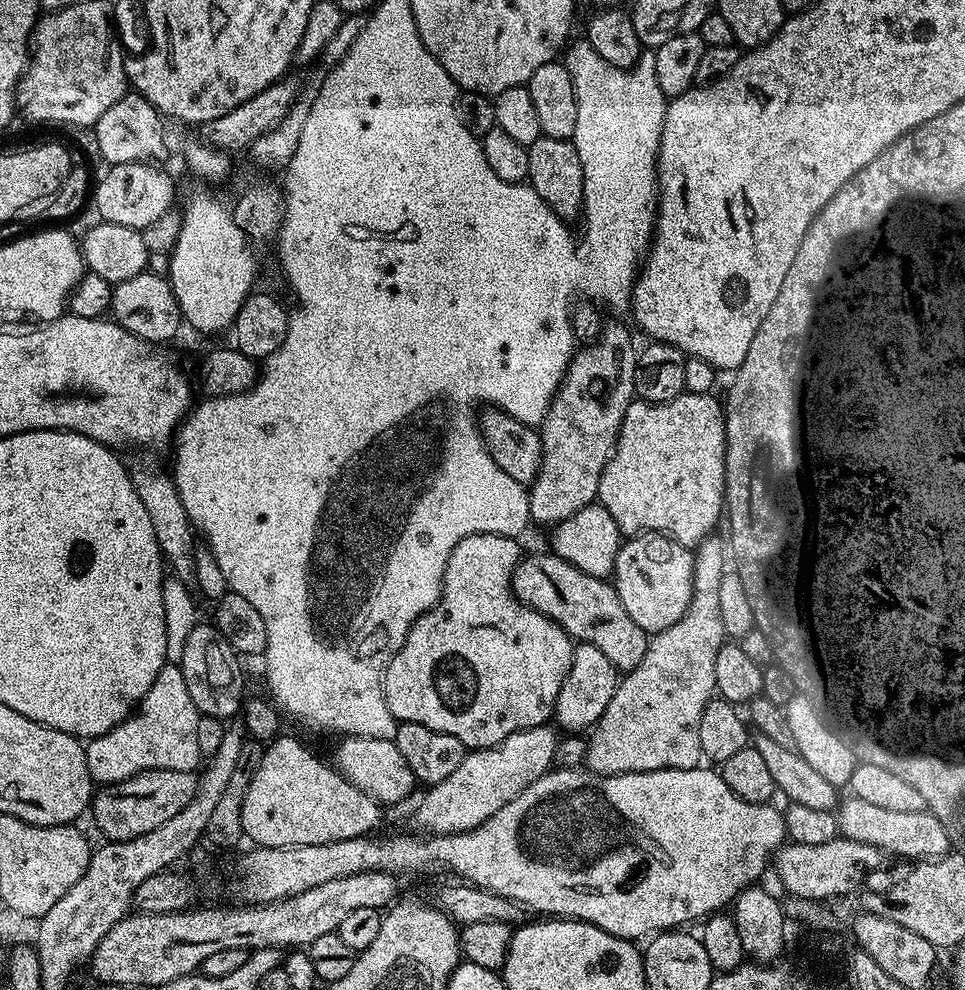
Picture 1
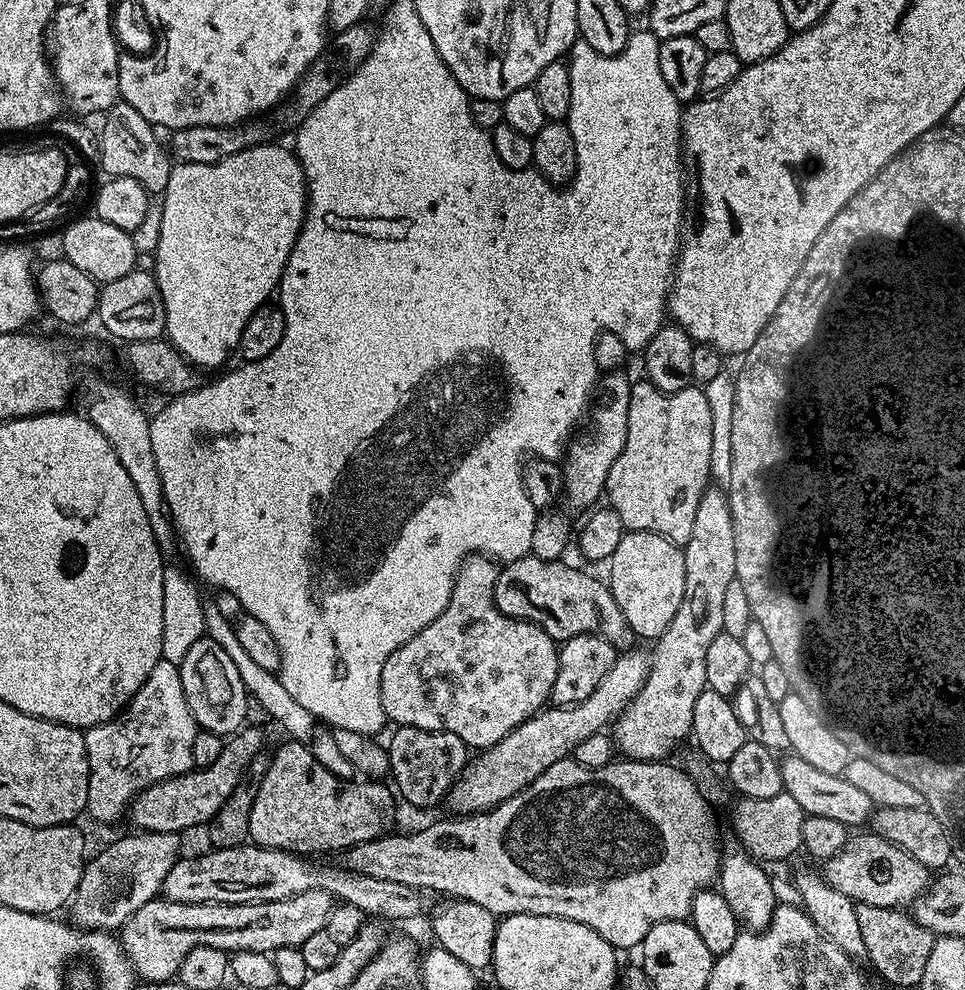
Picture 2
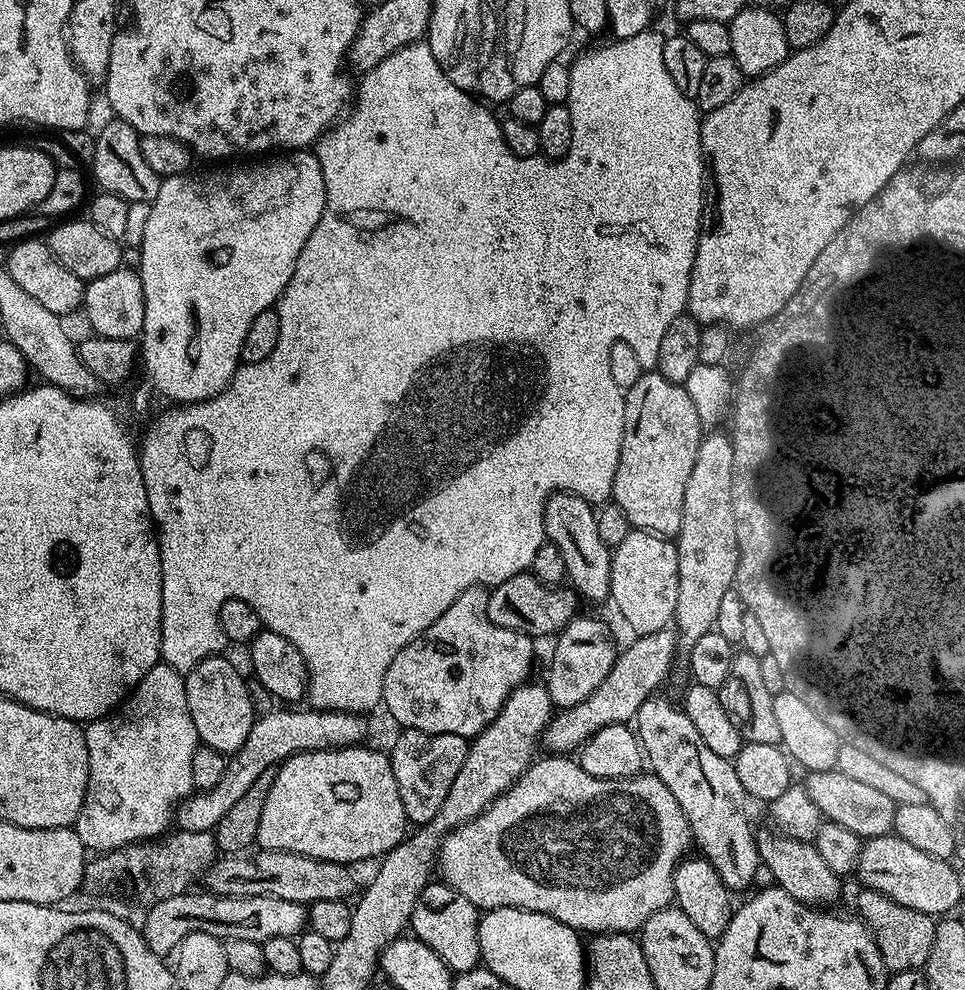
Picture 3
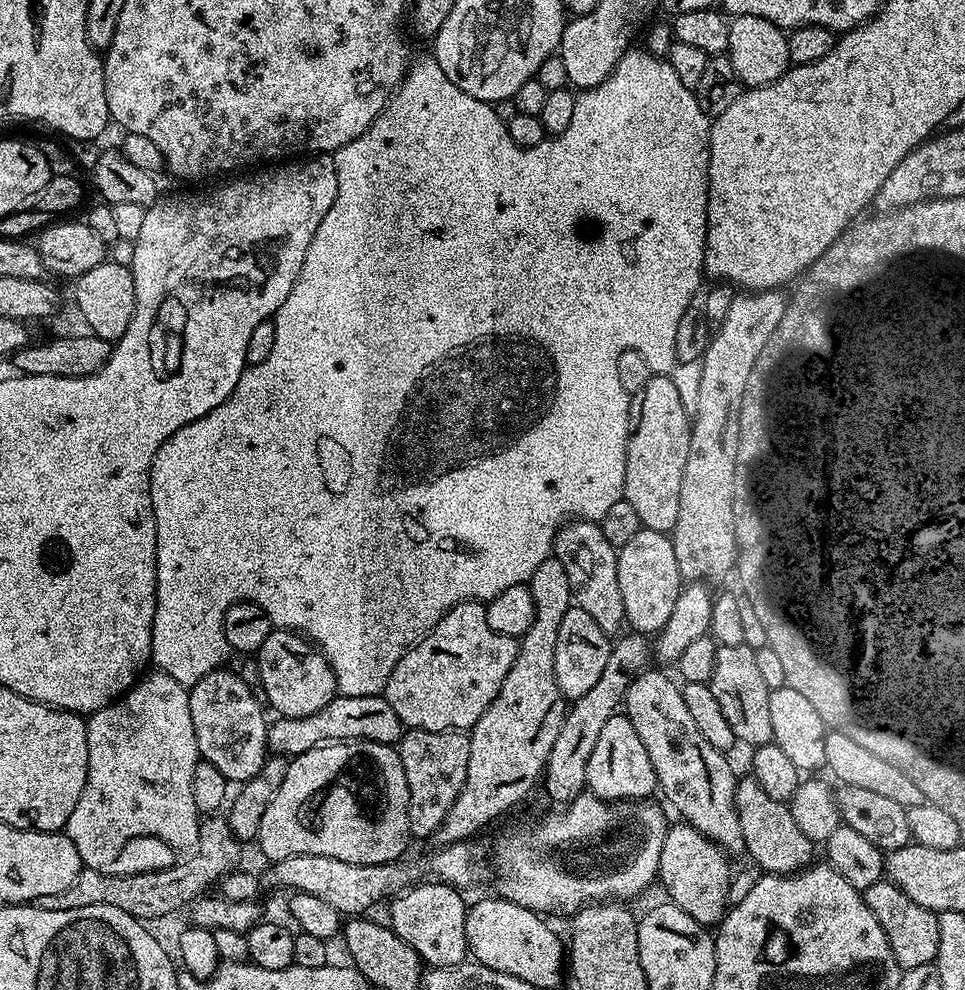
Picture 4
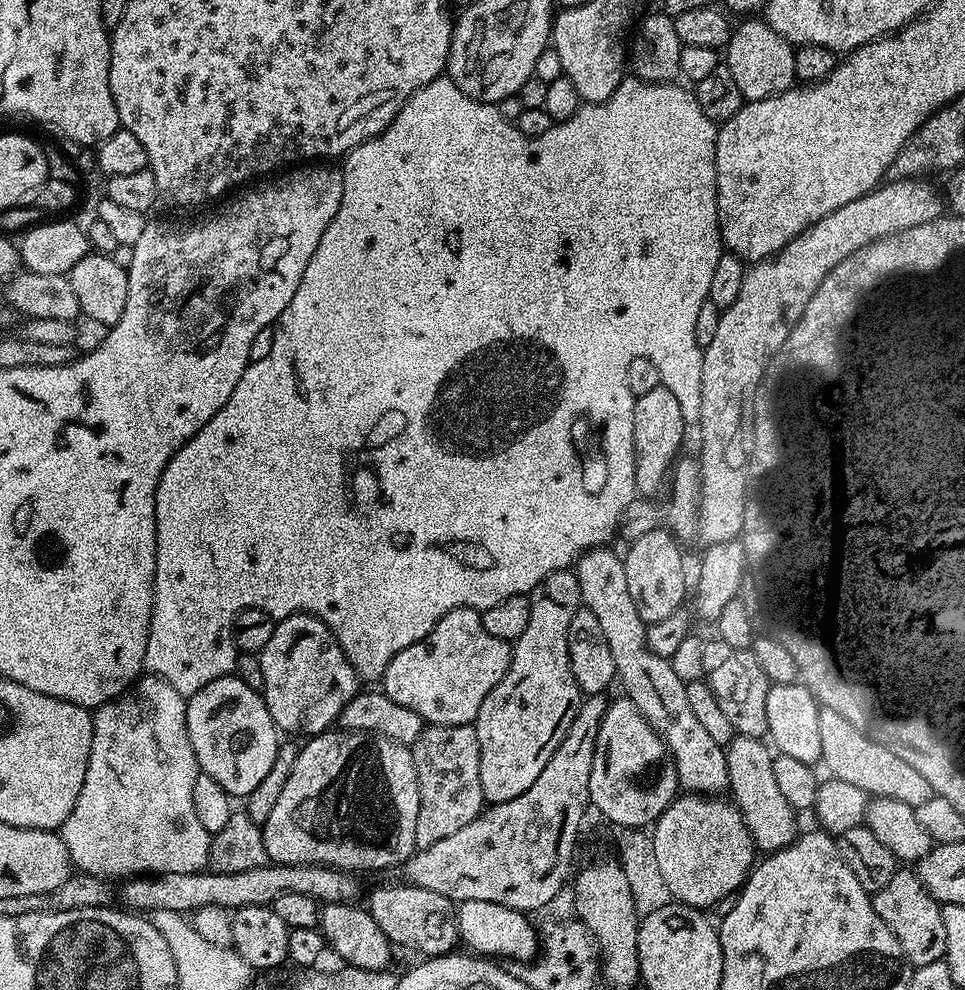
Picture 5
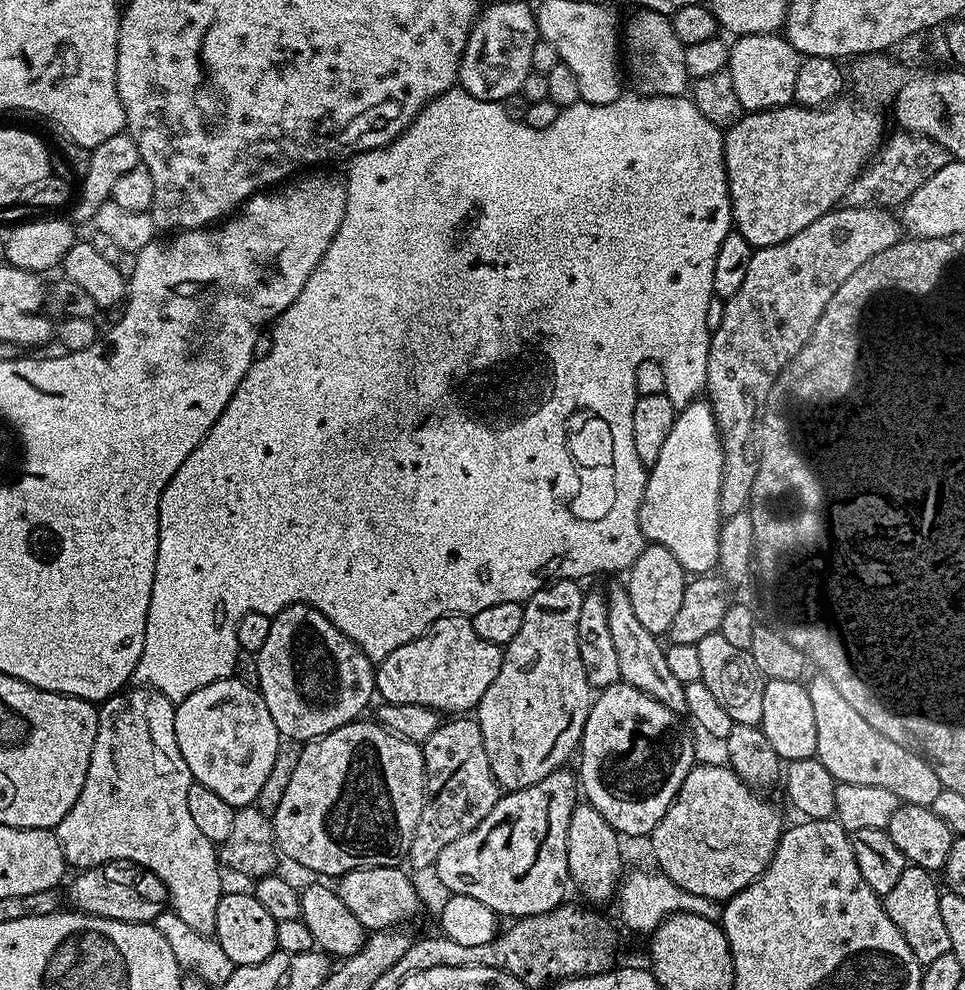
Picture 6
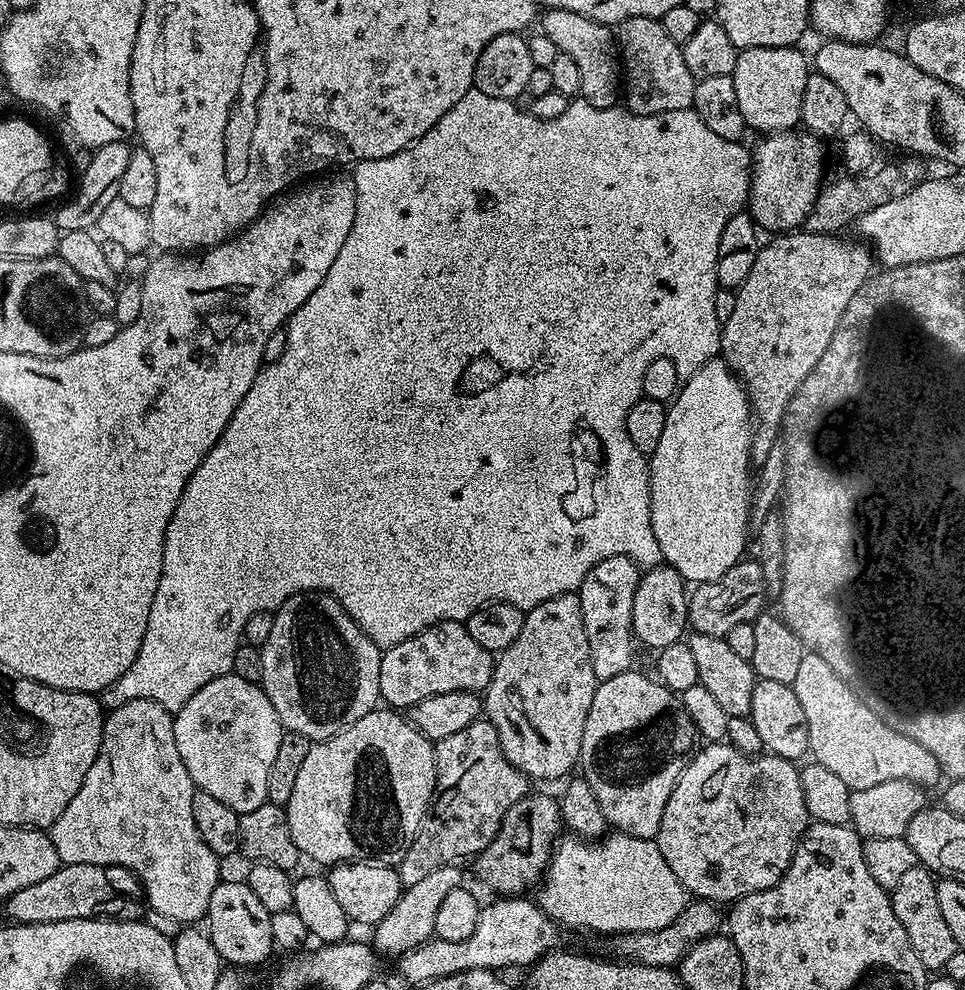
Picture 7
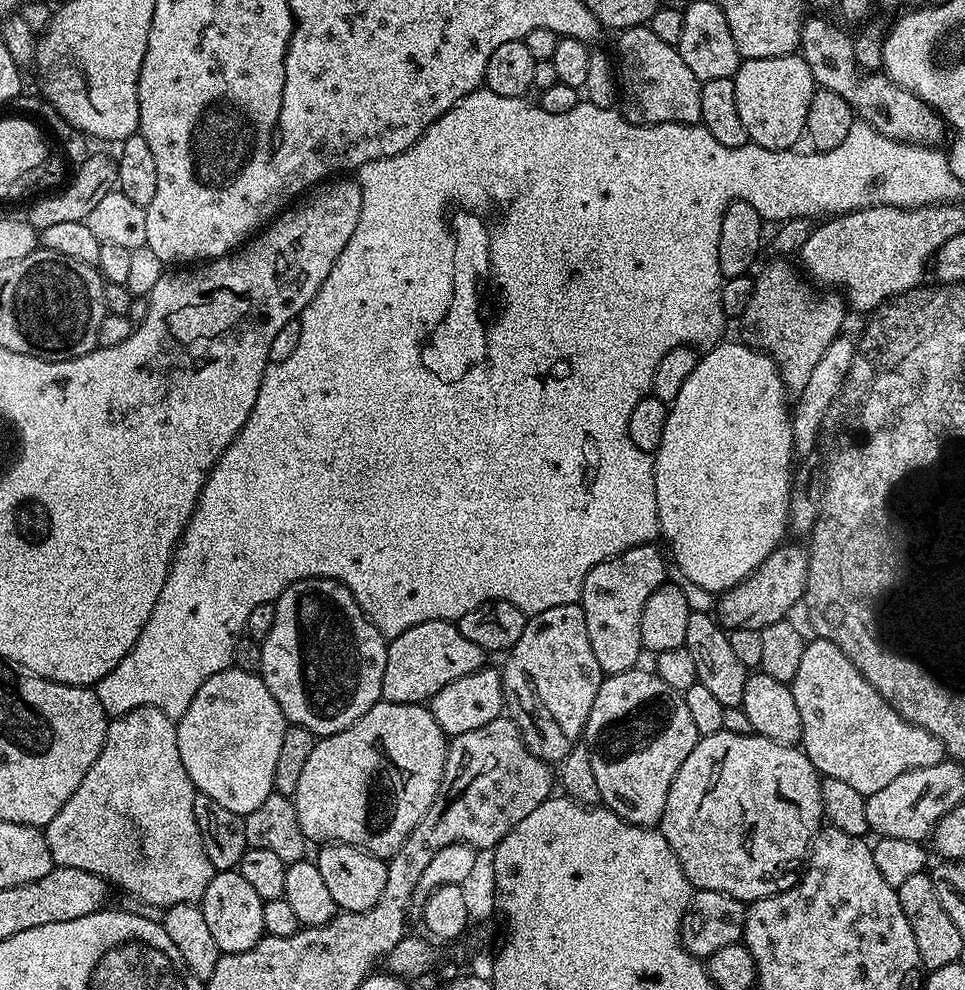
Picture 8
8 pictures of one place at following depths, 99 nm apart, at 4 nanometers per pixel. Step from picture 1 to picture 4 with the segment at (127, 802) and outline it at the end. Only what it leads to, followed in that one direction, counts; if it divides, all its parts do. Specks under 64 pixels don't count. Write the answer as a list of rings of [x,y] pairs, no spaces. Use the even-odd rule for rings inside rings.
[[[337,694],[318,714],[310,714],[306,718],[290,718],[282,716],[271,721],[268,730],[268,746],[275,755],[287,756],[289,758],[302,754],[311,748],[319,748],[322,744],[343,744],[346,740],[369,740],[379,744],[399,745],[400,737],[406,729],[398,714],[394,714],[394,706],[383,694],[379,696],[341,696]]]

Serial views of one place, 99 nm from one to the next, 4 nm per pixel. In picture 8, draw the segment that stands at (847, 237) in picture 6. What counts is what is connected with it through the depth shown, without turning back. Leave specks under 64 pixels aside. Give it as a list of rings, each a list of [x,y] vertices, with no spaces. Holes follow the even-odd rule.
[[[784,258],[773,259],[773,264],[768,264],[756,276],[752,293],[748,298],[748,305],[744,308],[742,321],[744,321],[743,343],[750,348],[756,348],[759,352],[766,352],[776,364],[780,377],[784,379],[784,387],[789,393],[798,394],[806,386],[807,378],[813,373],[814,366],[825,353],[826,348],[841,335],[840,327],[844,324],[844,312],[846,313],[846,301],[843,295],[828,290],[819,296],[817,289],[811,283],[806,282],[805,277],[799,271],[795,272],[789,262]]]

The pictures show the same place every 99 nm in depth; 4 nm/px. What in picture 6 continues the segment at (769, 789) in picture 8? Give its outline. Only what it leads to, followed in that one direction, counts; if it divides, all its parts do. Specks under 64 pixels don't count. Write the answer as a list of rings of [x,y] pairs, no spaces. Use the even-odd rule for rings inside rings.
[[[700,762],[688,771],[666,814],[662,814],[662,822],[658,822],[652,832],[650,843],[655,867],[670,878],[670,882],[695,896],[727,902],[753,884],[770,866],[786,821],[778,809],[760,801],[761,793],[755,787],[747,784],[735,770],[721,764]]]

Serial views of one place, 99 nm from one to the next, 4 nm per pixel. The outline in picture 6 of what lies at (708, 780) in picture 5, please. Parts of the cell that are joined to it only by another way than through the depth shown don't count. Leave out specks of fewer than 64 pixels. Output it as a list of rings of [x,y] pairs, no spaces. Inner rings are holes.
[[[623,583],[616,584],[612,589],[607,589],[606,619],[610,625],[610,635],[614,641],[614,651],[618,653],[618,670],[623,683],[634,686],[650,698],[662,702],[672,712],[686,713],[686,694],[682,682],[666,667],[665,645],[634,615],[634,606],[630,606],[630,594]]]

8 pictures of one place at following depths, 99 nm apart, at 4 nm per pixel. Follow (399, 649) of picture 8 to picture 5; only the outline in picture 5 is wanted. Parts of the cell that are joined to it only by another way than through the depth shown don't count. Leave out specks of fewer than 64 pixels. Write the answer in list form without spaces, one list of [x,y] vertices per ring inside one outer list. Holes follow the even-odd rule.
[[[455,608],[436,623],[426,638],[394,654],[382,677],[382,691],[398,706],[414,710],[425,725],[472,724],[482,702],[486,702],[486,694],[502,682],[511,657],[512,644],[489,634],[477,609]]]

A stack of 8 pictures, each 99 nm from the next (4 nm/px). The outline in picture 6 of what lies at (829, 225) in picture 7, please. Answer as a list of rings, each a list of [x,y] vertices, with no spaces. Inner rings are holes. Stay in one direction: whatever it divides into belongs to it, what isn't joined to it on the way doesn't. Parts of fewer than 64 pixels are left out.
[[[896,130],[891,136],[892,133],[881,143],[868,165],[852,179],[843,199],[847,207],[888,210],[893,207],[891,204],[902,206],[926,178],[934,178],[934,174],[949,162],[948,151],[929,136],[916,136],[903,130]]]

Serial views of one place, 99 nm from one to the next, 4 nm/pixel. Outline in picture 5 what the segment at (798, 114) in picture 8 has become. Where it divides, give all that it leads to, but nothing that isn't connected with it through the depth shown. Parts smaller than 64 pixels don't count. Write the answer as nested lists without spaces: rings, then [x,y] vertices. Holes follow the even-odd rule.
[[[744,18],[732,29],[726,49],[726,67],[734,74],[745,101],[777,96],[797,83],[794,74],[796,48],[760,18]],[[728,55],[728,56],[727,56]]]

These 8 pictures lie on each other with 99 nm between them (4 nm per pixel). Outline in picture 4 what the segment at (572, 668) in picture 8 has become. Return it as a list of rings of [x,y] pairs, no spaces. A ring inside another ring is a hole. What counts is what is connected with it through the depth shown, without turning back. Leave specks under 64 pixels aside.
[[[549,558],[546,562],[542,562],[542,566],[538,566],[538,570],[534,570],[534,574],[527,583],[530,594],[534,598],[534,622],[526,630],[526,634],[519,637],[518,647],[516,649],[516,657],[514,658],[514,666],[510,666],[510,674],[506,674],[506,678],[502,682],[502,690],[498,690],[498,694],[494,698],[494,702],[490,702],[490,706],[486,706],[486,710],[482,714],[482,718],[478,718],[478,722],[470,730],[468,741],[470,742],[470,766],[466,766],[466,782],[462,786],[462,790],[458,794],[458,798],[454,802],[454,806],[450,806],[450,814],[446,814],[446,818],[432,833],[430,840],[433,845],[447,846],[449,844],[458,844],[461,842],[471,841],[475,832],[480,832],[487,826],[491,820],[496,820],[499,816],[504,816],[511,810],[515,804],[520,804],[528,796],[528,791],[532,787],[537,787],[538,781],[543,777],[544,767],[548,765],[550,758],[550,750],[554,750],[554,738],[558,738],[558,730],[562,730],[562,722],[566,711],[566,697],[560,692],[558,686],[558,678],[554,676],[554,646],[558,646],[558,626],[562,626],[562,614],[566,614],[566,610],[573,607],[574,601],[572,591],[570,590],[570,578],[566,574],[566,570],[562,567],[562,562],[558,562],[555,558]]]

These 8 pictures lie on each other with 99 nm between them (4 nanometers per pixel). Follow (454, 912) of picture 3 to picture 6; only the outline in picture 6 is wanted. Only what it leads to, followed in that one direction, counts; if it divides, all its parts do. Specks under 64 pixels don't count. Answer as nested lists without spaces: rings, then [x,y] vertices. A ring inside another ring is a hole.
[[[403,867],[394,868],[359,868],[350,870],[339,877],[338,891],[346,910],[358,918],[358,922],[369,933],[395,929],[402,920],[408,919],[420,908],[420,896],[412,885],[410,877]]]

